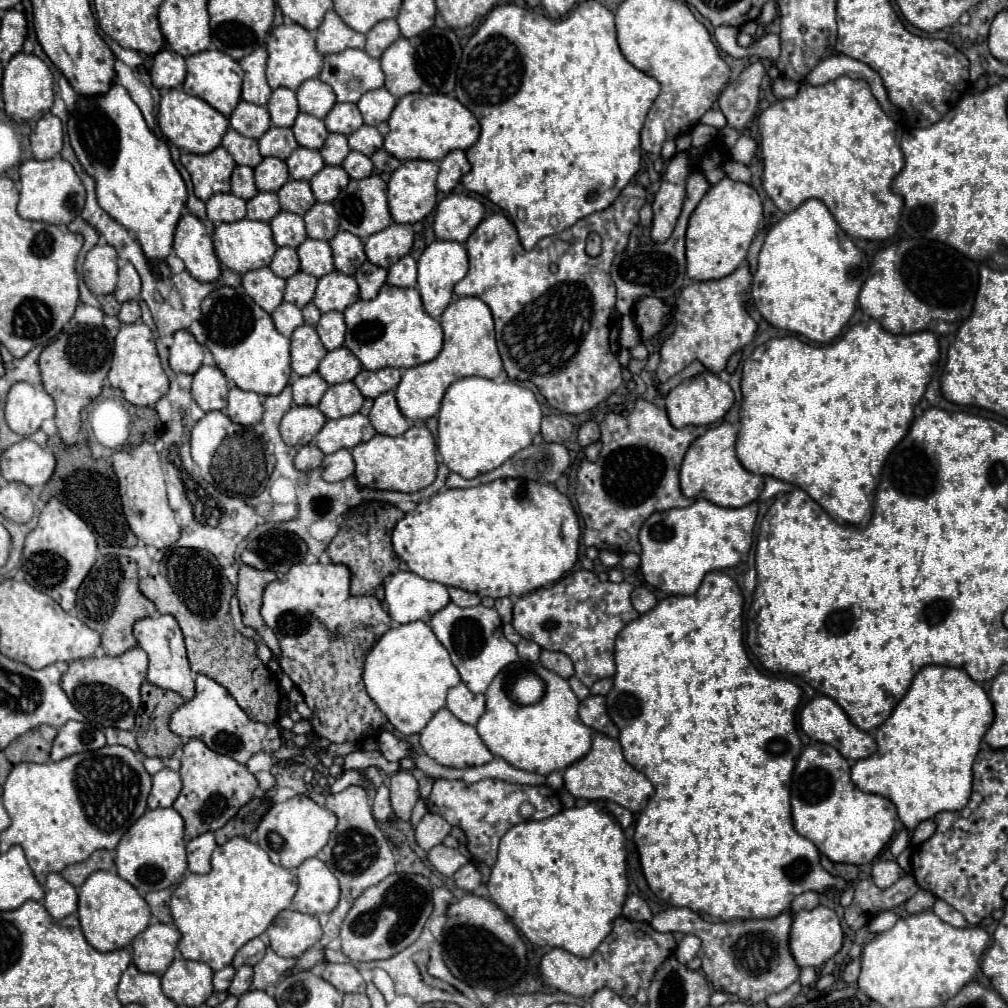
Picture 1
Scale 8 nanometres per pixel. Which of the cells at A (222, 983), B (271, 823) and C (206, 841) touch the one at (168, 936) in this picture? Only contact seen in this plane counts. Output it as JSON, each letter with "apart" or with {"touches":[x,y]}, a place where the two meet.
{"A":"apart","B":"apart","C":"apart"}

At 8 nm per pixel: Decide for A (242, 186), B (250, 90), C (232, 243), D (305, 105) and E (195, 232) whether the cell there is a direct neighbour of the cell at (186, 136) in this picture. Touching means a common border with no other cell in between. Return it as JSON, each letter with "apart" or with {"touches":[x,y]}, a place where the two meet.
{"A":"apart","B":"apart","C":"apart","D":"apart","E":"apart"}

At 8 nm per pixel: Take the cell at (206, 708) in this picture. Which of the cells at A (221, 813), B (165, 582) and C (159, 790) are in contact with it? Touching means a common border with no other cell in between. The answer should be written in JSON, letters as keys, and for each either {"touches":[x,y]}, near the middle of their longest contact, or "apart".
{"A":{"touches":[215,751]},"B":{"touches":[235,699]},"C":"apart"}

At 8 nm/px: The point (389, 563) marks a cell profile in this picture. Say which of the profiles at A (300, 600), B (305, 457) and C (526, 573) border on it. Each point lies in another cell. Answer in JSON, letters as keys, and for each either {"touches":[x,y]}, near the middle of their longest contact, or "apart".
{"A":{"touches":[349,581]},"B":"apart","C":{"touches":[391,539]}}

